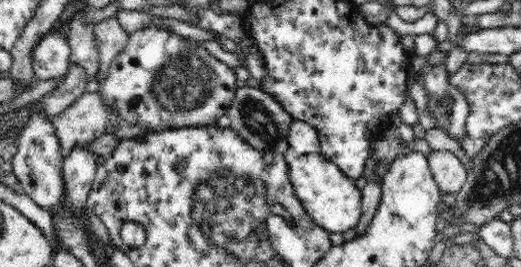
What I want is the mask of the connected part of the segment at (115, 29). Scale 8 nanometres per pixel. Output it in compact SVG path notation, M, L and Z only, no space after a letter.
M115 18L104 19L95 25L94 43L100 55L99 72L94 76L88 76L89 80L96 80L96 82L103 80L115 56L118 56L126 45L128 34Z

